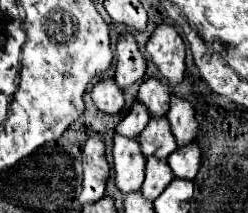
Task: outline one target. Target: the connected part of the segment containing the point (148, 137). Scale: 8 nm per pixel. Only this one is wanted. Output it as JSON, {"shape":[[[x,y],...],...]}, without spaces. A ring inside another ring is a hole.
{"shape":[[[161,116],[161,120],[149,120],[149,124],[139,136],[139,142],[147,158],[155,156],[165,160],[169,158],[173,148],[177,148],[177,142],[173,140],[173,132],[169,128],[169,120],[165,120],[165,116]]]}

